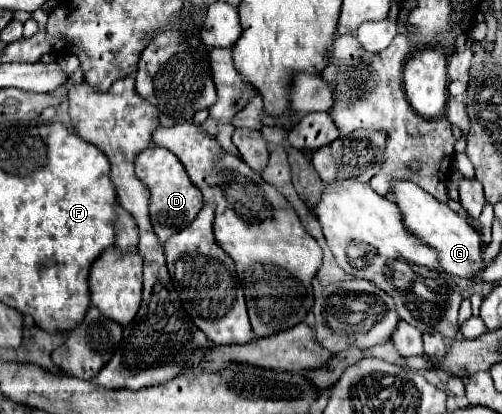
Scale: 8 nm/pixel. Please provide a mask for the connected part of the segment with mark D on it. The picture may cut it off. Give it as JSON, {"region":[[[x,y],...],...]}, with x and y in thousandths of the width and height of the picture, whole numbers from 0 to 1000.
{"region":[[[299,353],[287,367],[279,367],[271,382],[271,420],[299,459],[299,531],[319,585],[331,585],[339,570],[378,546],[398,502],[406,498],[398,454],[382,444],[363,391],[331,357]]]}

